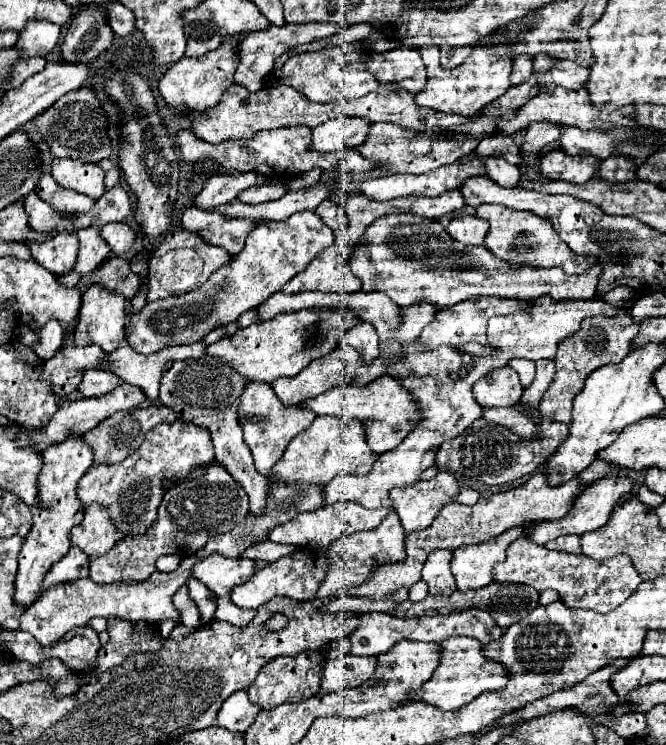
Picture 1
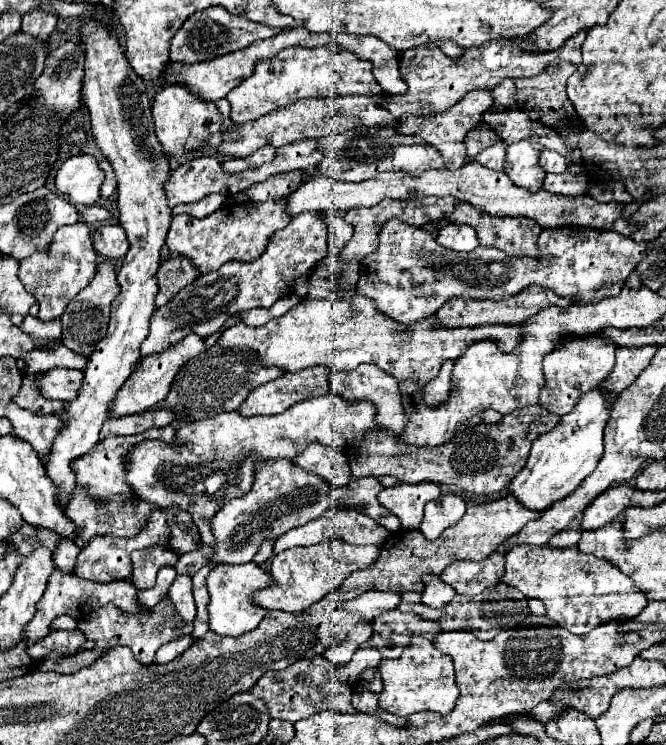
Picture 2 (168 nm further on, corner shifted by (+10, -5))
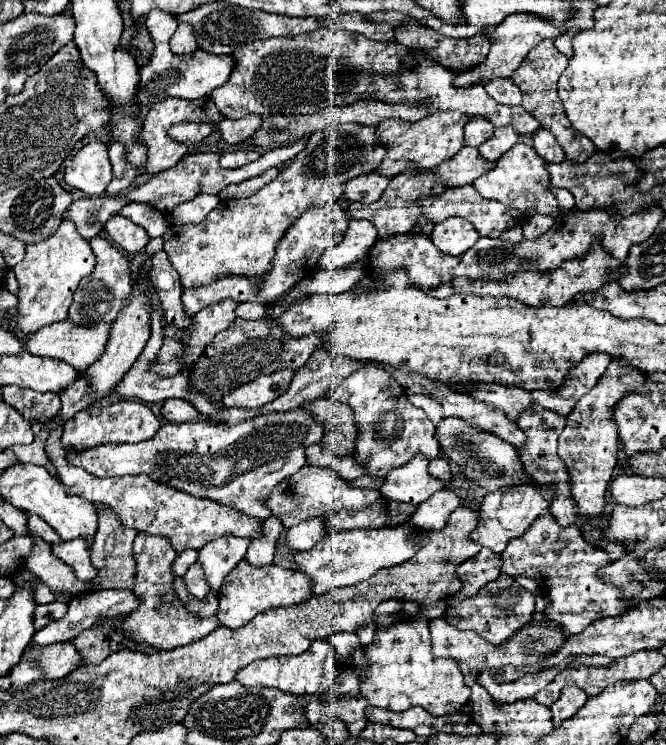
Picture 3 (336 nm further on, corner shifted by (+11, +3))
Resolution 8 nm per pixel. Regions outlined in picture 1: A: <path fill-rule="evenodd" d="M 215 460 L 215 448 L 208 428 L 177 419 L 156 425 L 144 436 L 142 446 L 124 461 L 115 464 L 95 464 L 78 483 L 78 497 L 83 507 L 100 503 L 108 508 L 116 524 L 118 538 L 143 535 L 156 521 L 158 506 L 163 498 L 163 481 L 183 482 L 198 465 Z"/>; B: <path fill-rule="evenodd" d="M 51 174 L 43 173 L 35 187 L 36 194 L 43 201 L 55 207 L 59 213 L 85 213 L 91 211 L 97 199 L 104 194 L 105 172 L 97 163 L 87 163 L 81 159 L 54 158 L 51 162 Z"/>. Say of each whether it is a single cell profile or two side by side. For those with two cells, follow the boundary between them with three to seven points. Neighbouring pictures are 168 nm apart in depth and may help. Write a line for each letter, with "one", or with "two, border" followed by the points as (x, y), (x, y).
A: one
B: two, border (51, 174), (62, 186), (87, 195), (94, 202)

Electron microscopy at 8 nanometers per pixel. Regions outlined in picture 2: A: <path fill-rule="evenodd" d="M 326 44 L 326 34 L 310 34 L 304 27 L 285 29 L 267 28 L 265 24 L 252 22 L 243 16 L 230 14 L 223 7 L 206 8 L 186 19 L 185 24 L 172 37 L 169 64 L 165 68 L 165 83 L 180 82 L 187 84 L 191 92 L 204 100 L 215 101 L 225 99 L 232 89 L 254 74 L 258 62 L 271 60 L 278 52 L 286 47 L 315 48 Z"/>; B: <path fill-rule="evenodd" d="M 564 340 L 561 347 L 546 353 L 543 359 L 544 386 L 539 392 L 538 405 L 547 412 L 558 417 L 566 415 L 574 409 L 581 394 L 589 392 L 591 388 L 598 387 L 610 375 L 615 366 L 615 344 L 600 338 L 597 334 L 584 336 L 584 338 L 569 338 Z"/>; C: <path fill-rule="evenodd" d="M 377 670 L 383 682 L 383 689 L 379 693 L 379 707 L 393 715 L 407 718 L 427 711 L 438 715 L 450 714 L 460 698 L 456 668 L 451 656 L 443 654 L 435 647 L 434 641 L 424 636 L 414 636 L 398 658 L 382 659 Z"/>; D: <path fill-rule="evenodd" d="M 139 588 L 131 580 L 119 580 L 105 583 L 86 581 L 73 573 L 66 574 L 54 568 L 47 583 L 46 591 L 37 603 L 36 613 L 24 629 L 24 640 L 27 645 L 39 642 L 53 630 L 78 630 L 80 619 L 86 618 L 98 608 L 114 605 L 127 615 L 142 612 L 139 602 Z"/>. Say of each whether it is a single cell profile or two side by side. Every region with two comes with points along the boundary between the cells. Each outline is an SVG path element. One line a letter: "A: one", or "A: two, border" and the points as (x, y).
A: two, border (282, 31), (211, 59), (188, 64), (169, 63)
B: one
C: one
D: two, border (79, 620), (72, 615), (62, 614), (49, 626), (52, 630)

